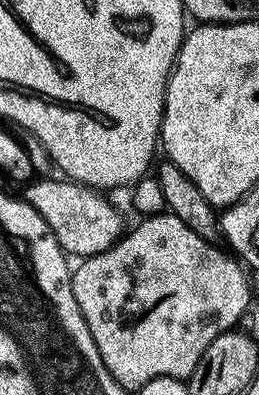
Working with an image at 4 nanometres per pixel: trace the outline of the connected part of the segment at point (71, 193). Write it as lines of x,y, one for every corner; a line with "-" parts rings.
48,176
37,177
40,178
37,182
30,183
22,191
22,197
39,212
46,224
50,224
50,232
54,232
65,255
77,254
77,259
83,260
98,252
106,252
124,237
124,218
104,199
107,197
101,191
60,176
44,177

